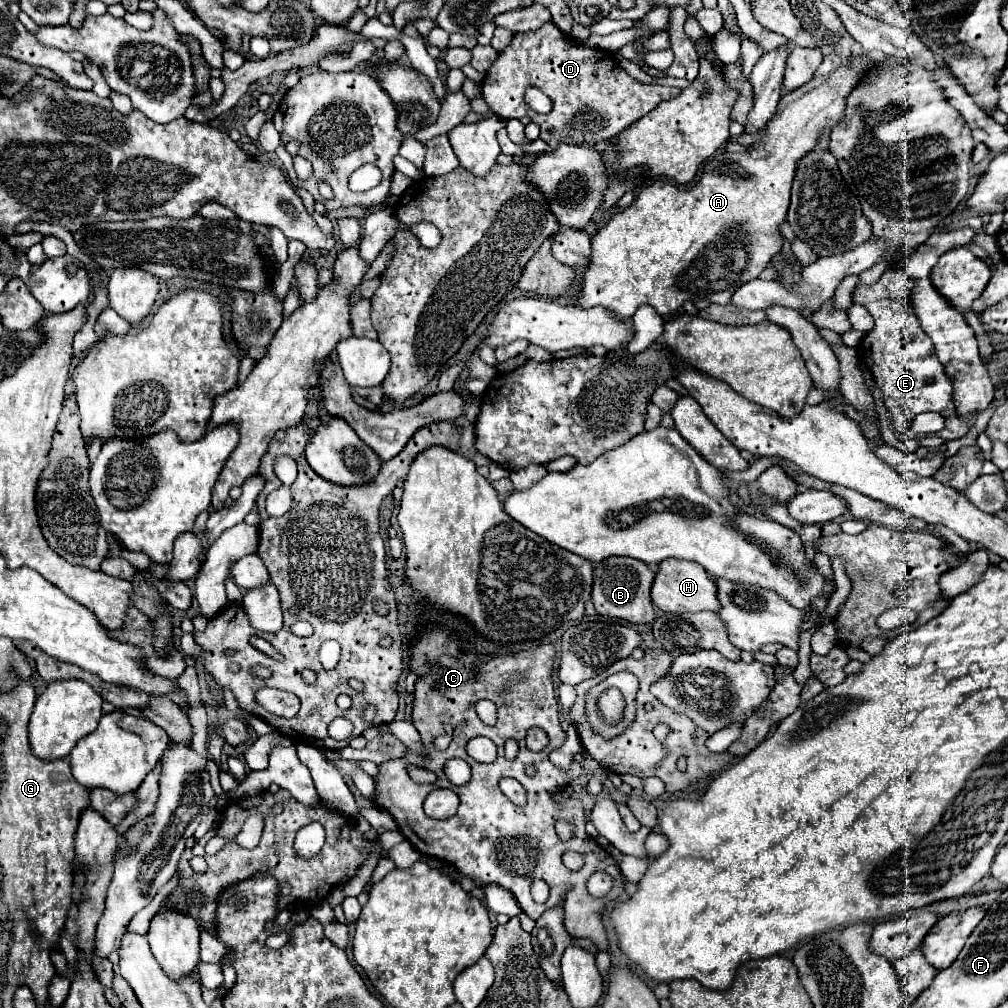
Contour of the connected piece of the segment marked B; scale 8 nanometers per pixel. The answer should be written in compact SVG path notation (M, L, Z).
M623 556L607 558L595 566L591 602L595 604L595 610L601 616L627 620L633 624L649 624L655 620L655 610L653 610L653 602L649 596L653 578L655 578L655 572L647 564L635 558L623 558Z

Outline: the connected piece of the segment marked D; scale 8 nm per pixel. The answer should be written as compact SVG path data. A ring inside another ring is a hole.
M551 22L543 24L537 32L517 32L511 44L499 52L499 58L485 72L481 90L485 102L501 120L529 116L535 124L539 124L541 140L545 140L551 148L557 148L559 142L595 146L611 140L623 128L657 108L659 102L681 92L679 88L633 80L621 68L613 52L587 48L557 30ZM529 86L541 88L541 92L551 98L553 110L549 114L537 114L527 106L525 88Z

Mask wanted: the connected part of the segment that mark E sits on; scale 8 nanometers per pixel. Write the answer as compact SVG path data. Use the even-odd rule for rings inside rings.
M875 300L867 304L867 310L874 319L874 328L863 336L863 340L857 346L859 360L867 366L867 370L873 374L877 388L883 392L883 402L893 416L895 432L897 436L905 434L911 426L917 414L921 412L939 412L945 418L945 428L937 432L935 436L955 440L963 438L969 428L975 424L975 416L971 418L959 418L953 406L953 382L945 374L941 362L937 362L935 354L921 356L921 338L923 336L911 336L907 332L907 326L895 326L893 306L901 306L896 300ZM927 376L935 378L935 384L927 384Z

